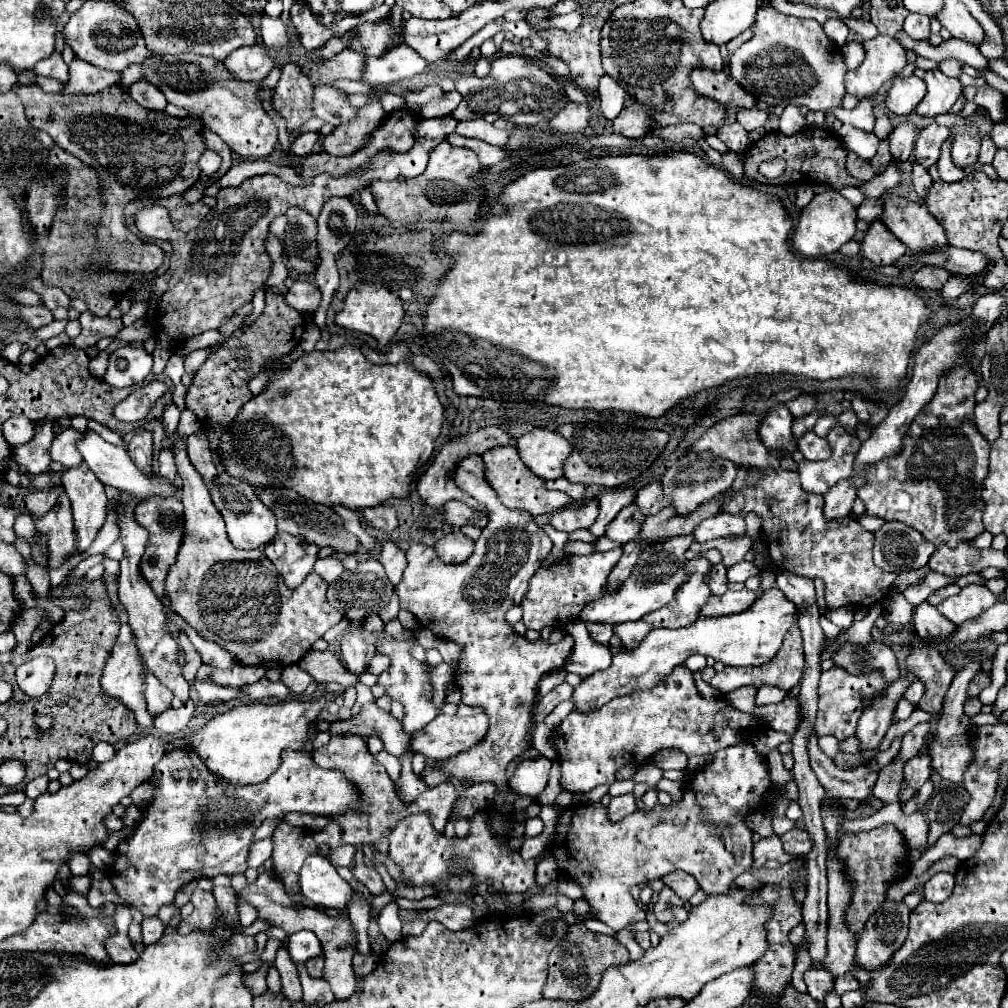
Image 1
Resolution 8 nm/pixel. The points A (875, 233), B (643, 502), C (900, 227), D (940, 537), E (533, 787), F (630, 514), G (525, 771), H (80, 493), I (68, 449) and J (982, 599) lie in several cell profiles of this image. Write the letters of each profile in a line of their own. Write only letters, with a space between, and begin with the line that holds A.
A
B
C
D
E G
F
H
I
J

